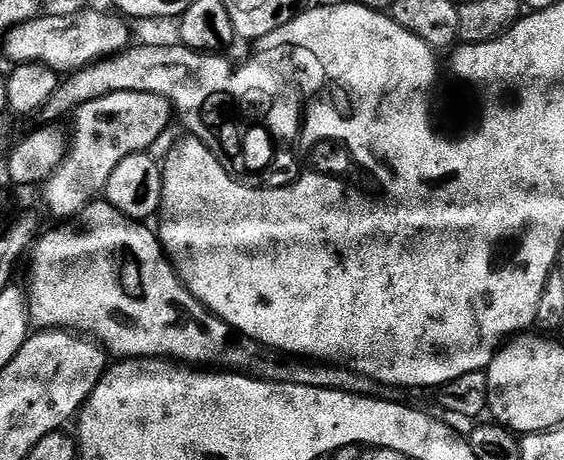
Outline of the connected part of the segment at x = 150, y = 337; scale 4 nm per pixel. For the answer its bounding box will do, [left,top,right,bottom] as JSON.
[27,200,410,404]

